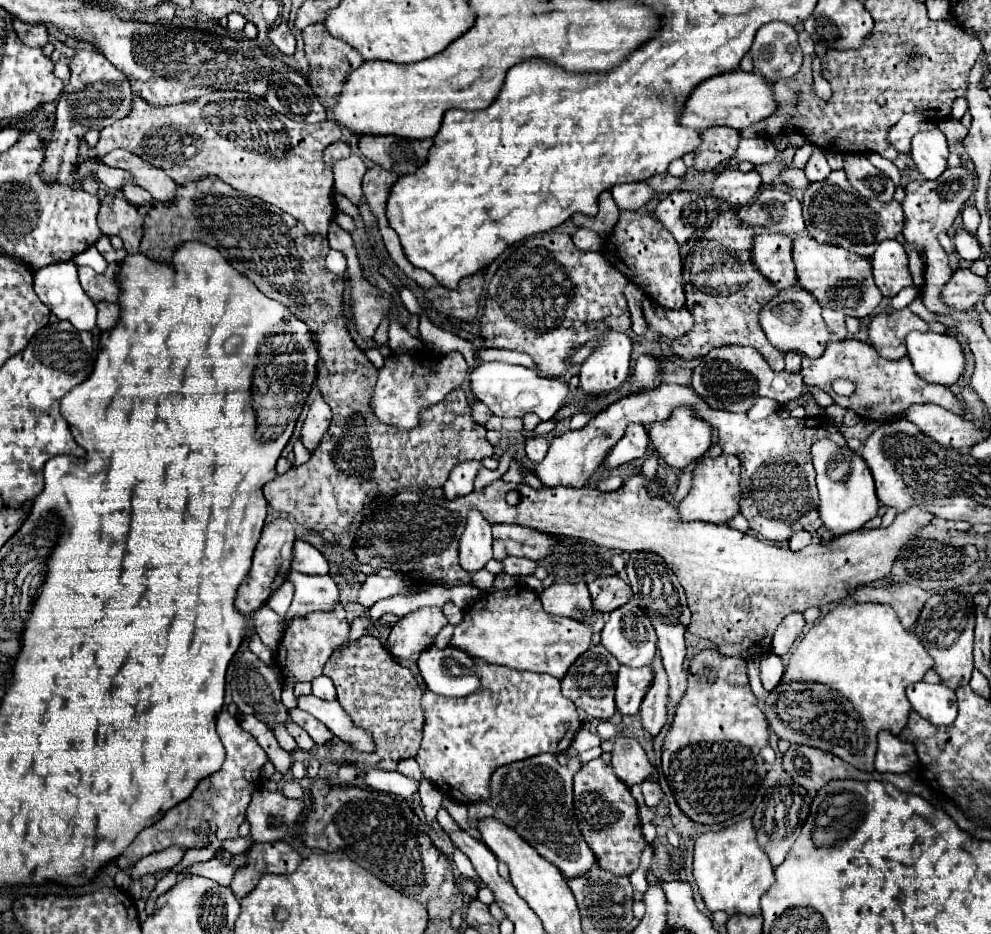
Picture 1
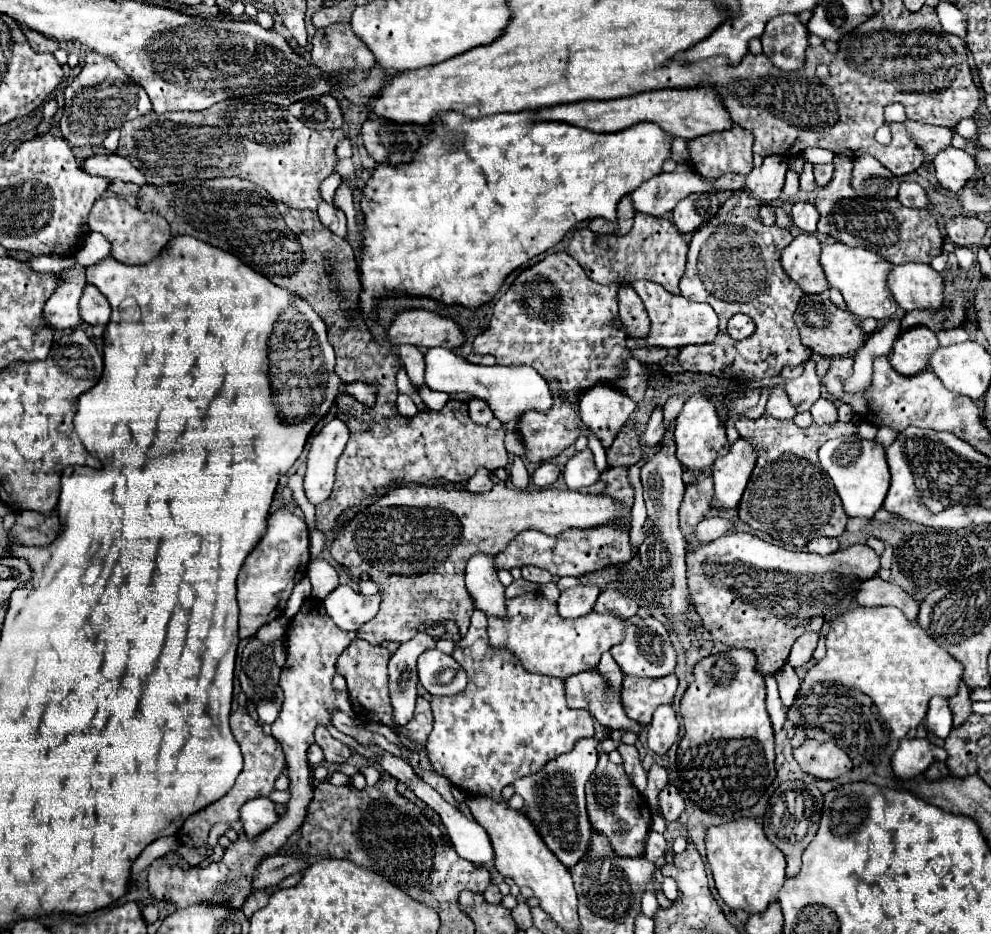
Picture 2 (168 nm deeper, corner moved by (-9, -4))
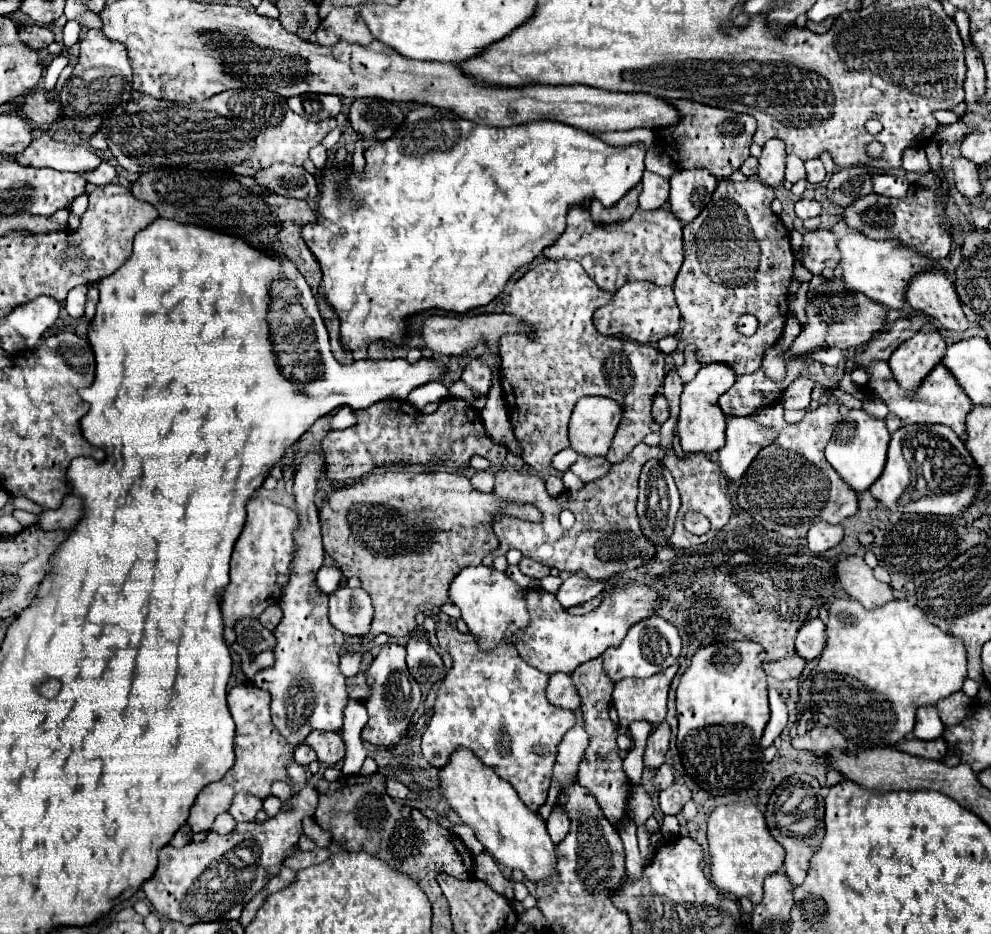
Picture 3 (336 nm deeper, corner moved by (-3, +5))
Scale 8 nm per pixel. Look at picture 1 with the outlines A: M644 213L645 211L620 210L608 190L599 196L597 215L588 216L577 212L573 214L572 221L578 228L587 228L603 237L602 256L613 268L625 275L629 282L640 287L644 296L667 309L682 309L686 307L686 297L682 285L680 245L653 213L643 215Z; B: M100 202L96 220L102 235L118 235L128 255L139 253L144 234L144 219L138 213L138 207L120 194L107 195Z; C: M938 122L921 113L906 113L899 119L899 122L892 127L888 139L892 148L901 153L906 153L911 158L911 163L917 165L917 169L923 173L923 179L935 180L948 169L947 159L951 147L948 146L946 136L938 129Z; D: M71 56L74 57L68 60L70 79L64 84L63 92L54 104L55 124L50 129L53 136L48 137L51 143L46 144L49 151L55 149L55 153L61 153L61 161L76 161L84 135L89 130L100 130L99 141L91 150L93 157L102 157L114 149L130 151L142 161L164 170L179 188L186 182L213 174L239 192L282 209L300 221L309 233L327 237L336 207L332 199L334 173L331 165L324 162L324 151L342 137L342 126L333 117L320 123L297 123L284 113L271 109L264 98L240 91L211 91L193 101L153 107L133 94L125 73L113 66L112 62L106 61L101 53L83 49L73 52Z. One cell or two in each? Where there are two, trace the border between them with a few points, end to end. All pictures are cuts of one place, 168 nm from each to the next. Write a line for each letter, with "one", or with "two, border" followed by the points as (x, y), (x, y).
A: two, border (620, 210), (618, 219), (612, 229), (603, 237)
B: one
C: two, border (937, 127), (920, 131), (912, 138), (909, 156)
D: two, border (133, 94), (131, 109), (127, 114), (100, 130)

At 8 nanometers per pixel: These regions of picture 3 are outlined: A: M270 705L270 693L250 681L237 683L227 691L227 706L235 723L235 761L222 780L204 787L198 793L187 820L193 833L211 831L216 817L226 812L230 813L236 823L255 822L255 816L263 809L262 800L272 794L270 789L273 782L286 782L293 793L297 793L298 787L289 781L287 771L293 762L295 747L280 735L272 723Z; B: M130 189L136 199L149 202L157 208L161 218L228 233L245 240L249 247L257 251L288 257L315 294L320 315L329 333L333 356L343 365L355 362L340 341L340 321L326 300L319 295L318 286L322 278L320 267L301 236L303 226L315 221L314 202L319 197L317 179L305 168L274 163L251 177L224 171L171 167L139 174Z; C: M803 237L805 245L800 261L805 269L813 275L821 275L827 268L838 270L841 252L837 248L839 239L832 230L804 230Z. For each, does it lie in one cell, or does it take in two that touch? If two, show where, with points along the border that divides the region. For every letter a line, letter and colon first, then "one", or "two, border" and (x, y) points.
A: two, border (262, 799), (252, 793), (239, 791), (231, 799), (227, 811)
B: two, border (253, 176), (260, 185), (279, 195), (301, 198), (313, 204)
C: one

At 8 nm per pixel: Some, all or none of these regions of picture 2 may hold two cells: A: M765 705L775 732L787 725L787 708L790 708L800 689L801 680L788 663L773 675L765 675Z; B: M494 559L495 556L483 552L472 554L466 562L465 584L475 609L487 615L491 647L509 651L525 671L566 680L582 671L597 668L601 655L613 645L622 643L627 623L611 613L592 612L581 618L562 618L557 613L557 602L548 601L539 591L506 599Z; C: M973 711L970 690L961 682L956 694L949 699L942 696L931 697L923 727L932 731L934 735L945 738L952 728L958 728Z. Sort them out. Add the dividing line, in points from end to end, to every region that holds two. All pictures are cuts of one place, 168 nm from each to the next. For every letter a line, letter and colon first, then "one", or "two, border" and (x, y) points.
A: two, border (773, 675), (781, 702), (786, 708)
B: two, border (507, 599), (505, 601), (503, 617), (487, 616)
C: two, border (948, 699), (951, 713), (953, 727)

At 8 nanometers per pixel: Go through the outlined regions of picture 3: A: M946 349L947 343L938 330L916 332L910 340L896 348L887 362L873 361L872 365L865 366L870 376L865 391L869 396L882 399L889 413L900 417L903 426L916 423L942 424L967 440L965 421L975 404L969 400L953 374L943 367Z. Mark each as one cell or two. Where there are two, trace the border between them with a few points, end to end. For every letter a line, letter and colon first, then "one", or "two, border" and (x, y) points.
A: two, border (887, 362), (895, 381), (909, 392), (938, 363), (941, 363)

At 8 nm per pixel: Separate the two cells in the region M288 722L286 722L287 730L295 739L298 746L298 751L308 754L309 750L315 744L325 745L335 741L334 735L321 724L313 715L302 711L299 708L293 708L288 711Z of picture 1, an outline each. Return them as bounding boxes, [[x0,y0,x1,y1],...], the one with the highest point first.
[[288,709,335,745],[286,719,315,754]]

